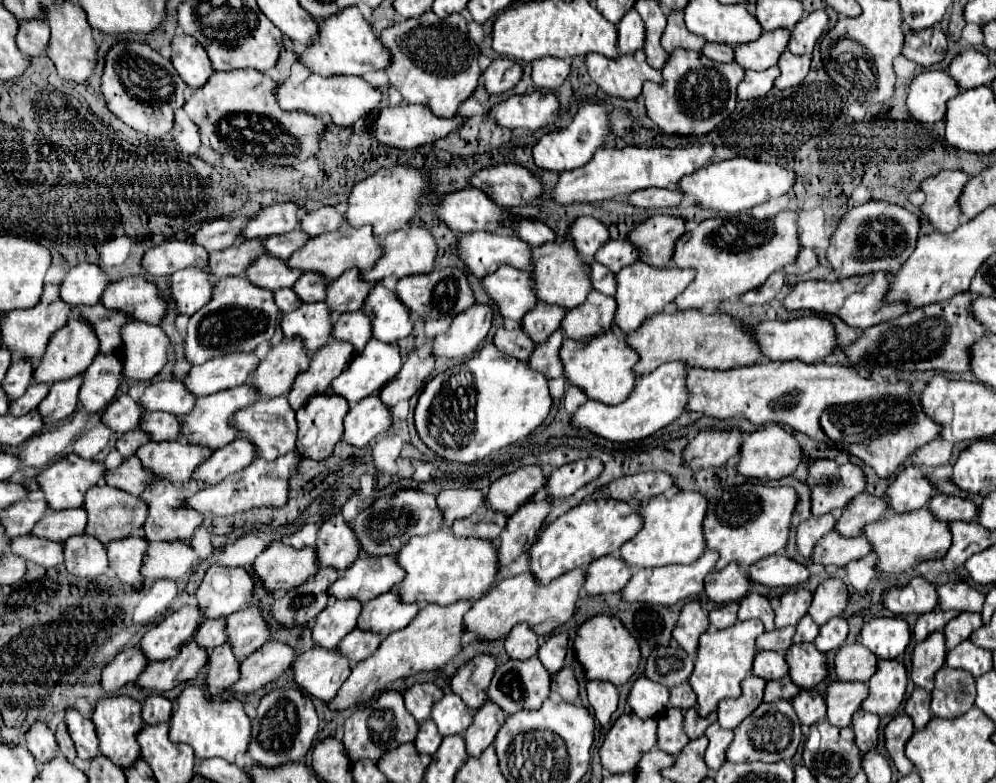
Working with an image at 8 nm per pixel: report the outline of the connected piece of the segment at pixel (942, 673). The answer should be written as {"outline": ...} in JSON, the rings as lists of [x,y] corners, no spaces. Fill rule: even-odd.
{"outline":[[[943,665],[935,675],[935,689],[931,693],[931,713],[935,717],[957,717],[967,713],[975,703],[975,679],[963,669],[951,669]]]}

